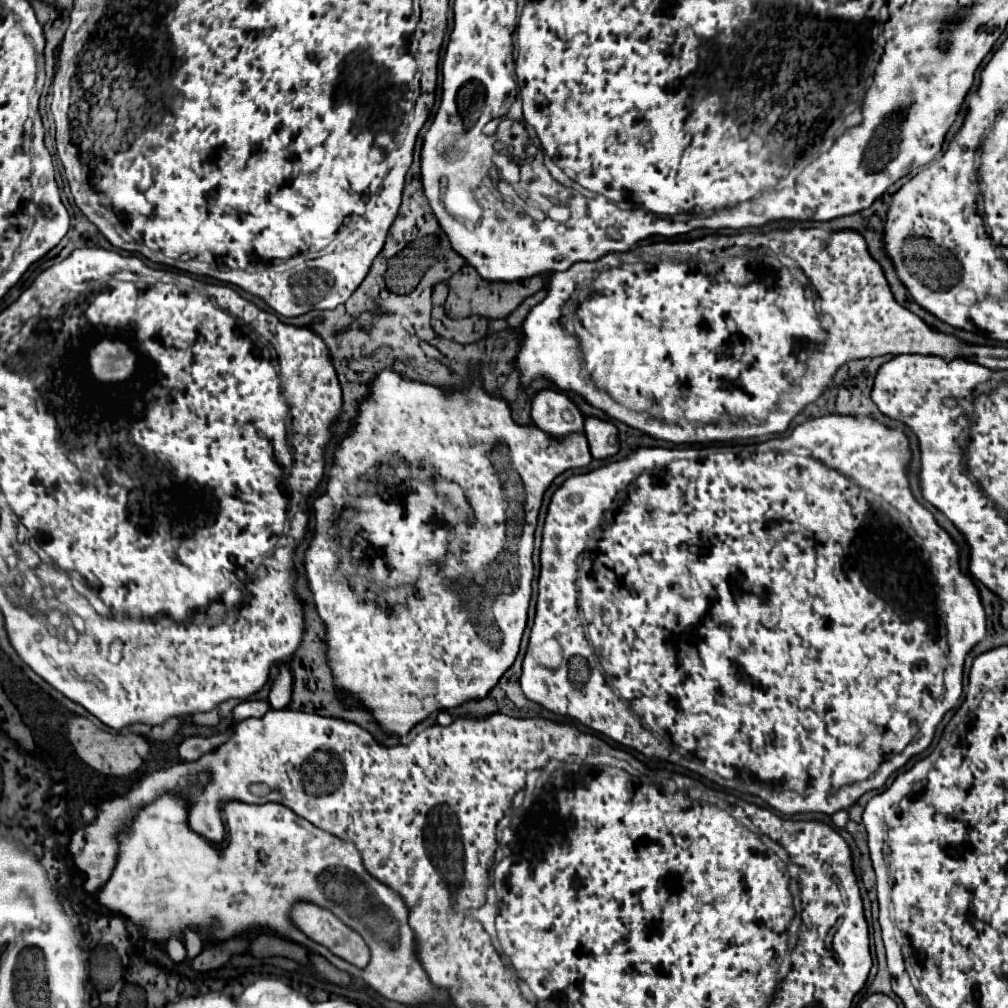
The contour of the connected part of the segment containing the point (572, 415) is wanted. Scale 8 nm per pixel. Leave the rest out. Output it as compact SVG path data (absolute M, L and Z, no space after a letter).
M541 390L535 396L531 418L539 430L557 440L569 434L583 432L585 422L585 418L577 410L577 406L567 398L567 394L557 390Z

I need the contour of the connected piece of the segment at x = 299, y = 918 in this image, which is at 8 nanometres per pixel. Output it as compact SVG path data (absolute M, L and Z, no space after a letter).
M297 904L293 908L293 922L315 942L327 946L329 950L358 968L365 968L369 962L369 948L363 938L345 926L331 912L315 904Z

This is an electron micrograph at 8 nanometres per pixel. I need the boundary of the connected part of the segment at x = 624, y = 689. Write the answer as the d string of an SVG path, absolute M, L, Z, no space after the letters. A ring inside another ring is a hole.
M829 414L829 415L825 415L825 416L822 416L822 417L819 417L819 418L815 418L815 420L809 420L809 422L805 422L805 424L800 424L800 425L798 425L798 426L797 426L797 427L796 427L796 428L795 428L795 429L794 429L794 430L793 430L793 431L792 431L792 433L791 433L791 436L789 436L789 438L783 438L783 437L775 437L775 438L773 438L773 439L771 439L771 440L769 440L769 441L768 441L768 442L763 442L763 444L751 444L751 446L729 446L729 448L721 448L721 450L719 450L719 452L711 452L711 448L703 448L703 450L693 450L693 448L687 448L687 450L665 450L665 448L639 448L639 450L637 450L637 452L635 452L635 454L631 454L631 456L629 456L629 458L625 458L625 460L619 460L619 462L611 462L611 464L609 464L609 466L603 466L603 468L599 468L599 470L591 470L591 472L587 472L587 474L577 474L577 476L571 476L571 478L567 478L567 480L565 480L565 482L563 482L563 484L561 484L561 486L559 486L559 488L557 488L557 490L555 490L555 494L553 494L553 498L551 498L551 502L549 502L549 510L547 510L547 518L545 518L545 528L543 528L543 544L541 544L541 548L540 548L540 566L541 566L541 568L540 568L540 574L539 574L539 577L538 577L538 590L537 590L537 592L538 592L538 594L537 594L537 606L535 606L535 622L533 622L533 628L531 628L531 638L529 638L529 644L531 644L531 646L533 646L533 644L535 644L535 642L543 642L543 640L547 640L547 638L555 638L555 640L557 640L557 642L559 642L559 644L561 644L561 648L563 648L563 662L561 662L561 666L559 666L559 668L555 668L555 670L551 670L551 668L545 668L545 666L539 666L539 664L537 664L537 662L535 662L535 660L533 660L533 656L531 656L531 652L527 652L527 654L525 654L525 658L523 658L523 674L521 674L521 688L523 688L523 692L525 692L525 696L527 696L527 698L529 698L529 700L533 700L533 702L537 702L537 704L541 704L541 706L545 706L545 708L547 708L547 710L551 710L551 712L555 712L555 714L561 714L561 716L565 716L565 718L573 718L573 720L575 720L575 722L579 722L579 724L585 724L585 726L589 726L589 728L593 728L593 730L597 730L597 732L601 732L601 734L605 734L605 736L609 736L609 738L613 738L613 740L615 740L615 742L619 742L619 744L623 744L623 746L629 746L629 748L635 748L635 750L639 750L639 752L643 752L643 754L645 754L645 756L649 756L649 758L663 758L663 760L671 760L671 762L675 762L675 764L683 764L683 760L679 760L679 758L681 758L681 756L685 756L685 758L689 758L689 756L691 756L691 758L697 758L697 760L699 760L699 762L703 762L703 766L705 766L705 768L707 768L707 770L713 770L713 772L717 772L717 774L719 774L719 776L723 776L723 778L735 778L735 776L739 776L739 774L741 774L741 772L749 772L749 774L751 774L751 776L753 776L753 778L757 778L757 780L759 780L759 782L761 782L761 786L763 786L763 788L757 788L757 790L755 790L755 792L753 792L753 794L759 794L759 796L761 796L761 798L763 798L763 800L765 800L765 802L767 802L767 804L769 804L769 806L773 806L773 808L777 808L777 810L779 810L779 812L783 812L783 814L799 814L799 812L823 812L823 814L835 814L835 812L837 812L837 810L845 810L845 808L849 808L849 806L851 806L851 804L855 804L855 802L857 802L857 798L859 798L859 796L863 796L863 794L865 794L865 792L867 792L867 790L875 790L875 788L881 788L881 786L883 786L883 780L885 780L885 776L889 776L889 774L891 774L891 772L893 772L893 770L897 770L897 760L889 760L889 758L891 758L891 756L895 756L895 754L897 754L897 756L899 756L899 758L903 758L903 760L907 760L907 758L911 758L911 756L913 756L913 754L919 754L919 752L923 752L923 750L925 750L925 748L927 748L927 746L929 746L929 744L931 744L931 740L933 740L933 732L935 732L935 728L937 728L937 724L939 724L939 722L941 722L941 718L943 718L943 716L945 716L945 712L947 712L947 710L951 710L951 708L953 708L953 706L955 706L955 704L957 704L957 702L959 702L959 698L961 698L961 690L963 690L963 684L961 684L961 680L963 680L963 662L965 662L965 656L967 656L967 654L969 654L969 650L971 650L971 648L973 648L973 646L975 646L975 644L977 644L977 642L979 642L979 640L981 640L981 638L983 638L983 636L985 636L985 610L983 610L983 606L981 606L981 600L979 600L979 592L977 592L977 586L975 586L975 584L973 584L973 580L971 580L971 578L967 578L967 576L965 576L965 574L961 574L961 570L959 570L959 564L957 564L957 546L955 546L955 542L953 542L953 540L951 540L951 536L949 536L949 534L947 534L947 532L945 532L945 530L943 530L943 528L939 528L939 526L937 526L937 522L935 522L935 518L933 518L933 516L931 516L931 512L927 512L927 510L925 510L925 508L923 508L923 506L921 506L921 504L919 504L919 502L917 502L917 500L915 500L915 498L913 498L913 494L911 494L911 490L909 490L909 480L907 480L907 476L905 476L905 466L907 466L907 462L909 462L909 442L907 442L907 438L905 438L905 434L903 434L903 432L899 432L899 430L891 430L891 428L885 428L885 426L883 426L883 424L879 424L879 422L875 422L875 420L871 420L871 418L865 418L865 416L861 416L861 418L851 418L851 416L847 416L847 418L843 418L843 416L841 416L841 415L840 415L840 414ZM855 484L857 484L857 486L859 486L859 488L861 488L861 490L865 490L865 492L871 492L871 494L875 494L875 496L879 496L879 498L883 498L883 500L885 500L885 502L889 502L889 504L891 504L891 506L893 506L893 508L897 508L897 510L899 510L899 512L901 512L901 514L905 514L905 516L907 516L907 518L909 518L909 522L911 522L911 524L913 524L913 530L915 530L915 532L917 532L917 534L919 534L919 536L921 536L921 538L923 538L923 540L925 540L925 544L923 544L923 540L919 540L919 536L917 536L917 534L915 534L915 532L911 532L911 526L909 526L909 524L905 524L905 546L903 546L903 516L901 516L901 518L897 518L897 516L899 516L899 512L895 512L895 510L893 510L893 508L885 508L885 504L883 504L883 508L877 508L877 506L873 506L873 508L871 508L871 502L869 502L869 498L867 498L867 496L865 496L865 494L863 494L863 492L861 492L861 490L859 490L859 488L857 488L857 486L855 486ZM925 546L927 546L927 548L929 548L929 550L931 550L931 554L933 554L933 566L935 566L935 574L933 574L933 570L931 570L931 560L929 560L929 558L931 558L931 554L929 554L929 550L927 550L927 548L925 548ZM937 584L939 584L939 600L941 600L941 610L943 610L943 614L945 614L945 622L943 622L943 618L941 618L941 614L939 614L939 606L937 606ZM595 656L599 656L599 664L603 664L603 672L601 672L601 670L599 670L599 668L597 668L597 660L595 660ZM615 726L621 726L621 728L623 728L623 726L625 726L625 728L623 728L623 732L621 732L621 734L619 734L619 732L617 732L617 728L615 728ZM785 790L791 790L791 792L789 792L789 794L787 794L787 796L777 796L777 792L785 792Z

